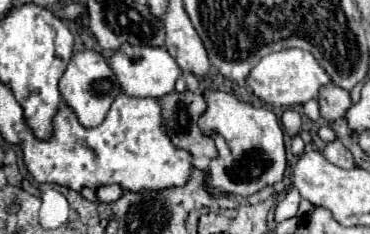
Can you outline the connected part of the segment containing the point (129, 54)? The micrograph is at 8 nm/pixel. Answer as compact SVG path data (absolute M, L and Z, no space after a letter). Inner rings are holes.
M123 44L119 52L109 58L109 64L123 88L125 94L137 98L161 98L175 90L175 82L181 76L181 68L175 58L165 48L151 48L151 46L131 46Z

